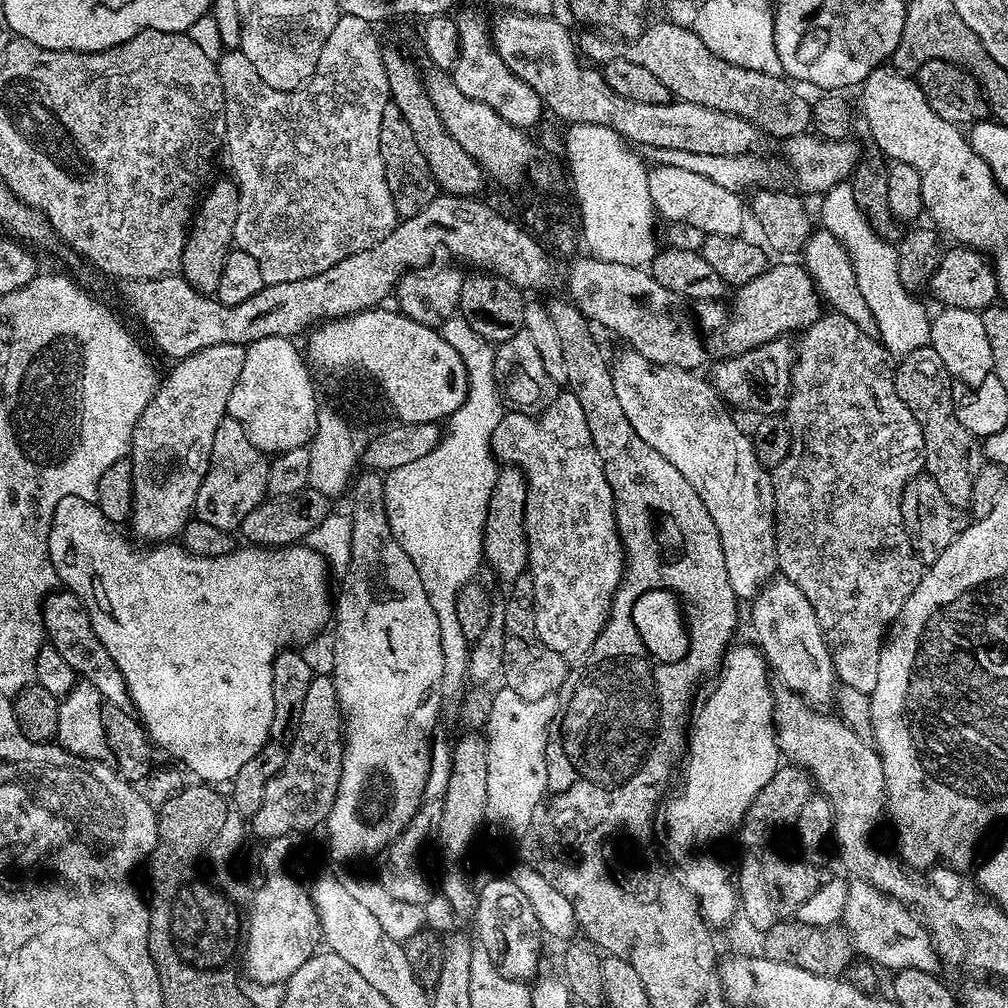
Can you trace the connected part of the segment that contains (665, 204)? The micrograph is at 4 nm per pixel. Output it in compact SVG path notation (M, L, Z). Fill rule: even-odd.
M655 165L648 174L650 198L655 215L672 224L689 224L697 228L700 234L710 236L739 236L745 230L746 204L735 192L726 190L726 186L718 186L718 182L710 182L702 174L694 174L694 170L682 170L682 166Z

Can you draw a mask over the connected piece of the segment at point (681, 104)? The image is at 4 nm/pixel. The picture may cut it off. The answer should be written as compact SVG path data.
M501 11L497 16L500 17L496 21L491 21L490 35L498 58L502 58L508 69L538 94L540 103L549 113L553 112L563 122L606 126L624 137L629 145L641 144L644 150L661 148L686 150L690 154L743 156L756 144L758 129L734 114L685 100L651 104L614 94L604 81L603 71L582 63L574 36L568 33L562 21L552 20L551 15L527 16L524 12Z

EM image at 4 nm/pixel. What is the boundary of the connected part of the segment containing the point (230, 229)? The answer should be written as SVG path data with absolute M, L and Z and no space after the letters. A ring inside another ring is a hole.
M235 179L220 180L212 189L210 188L203 193L195 209L194 219L188 229L188 240L184 244L187 267L192 267L189 272L183 273L184 281L194 286L194 290L205 294L215 294L218 290L218 278L222 278L222 266L214 260L212 264L208 256L216 255L216 258L220 258L233 251L234 222L238 218L237 210L240 201L240 189L237 188Z

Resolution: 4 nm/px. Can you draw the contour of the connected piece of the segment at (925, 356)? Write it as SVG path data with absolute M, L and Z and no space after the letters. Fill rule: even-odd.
M931 346L919 348L903 356L895 365L894 375L898 398L902 398L910 414L914 414L924 442L930 442L930 446L942 452L958 452L952 456L958 456L962 460L960 466L964 476L968 480L975 478L982 466L982 444L977 436L966 430L966 426L962 426L962 422L958 422L956 396L952 392L954 381L942 366L942 358L938 358Z

